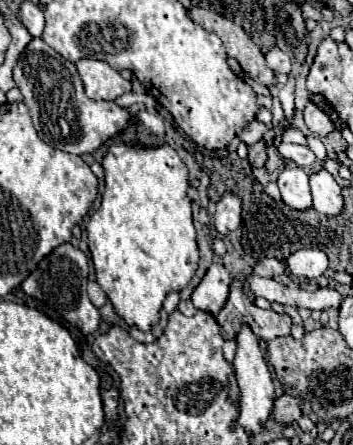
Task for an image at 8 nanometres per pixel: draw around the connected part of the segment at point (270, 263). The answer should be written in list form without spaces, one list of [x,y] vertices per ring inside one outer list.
[[[261,259],[253,267],[253,273],[261,275],[261,277],[279,277],[285,273],[285,267],[277,259]]]

